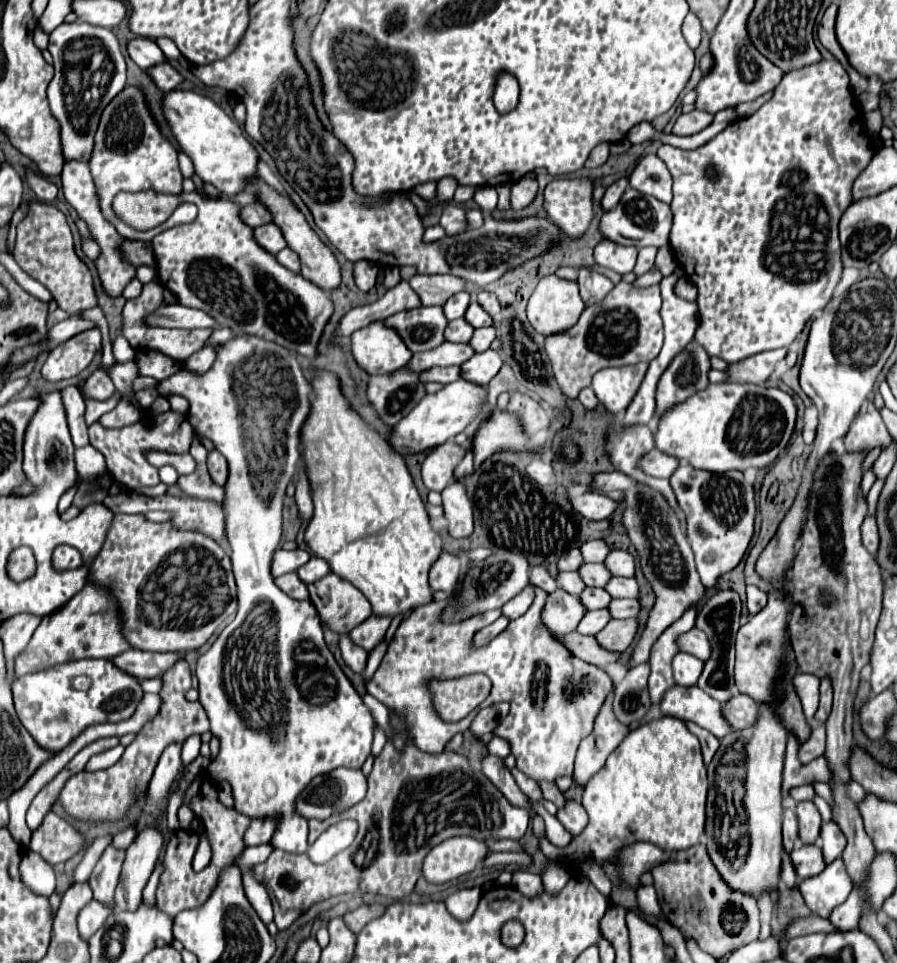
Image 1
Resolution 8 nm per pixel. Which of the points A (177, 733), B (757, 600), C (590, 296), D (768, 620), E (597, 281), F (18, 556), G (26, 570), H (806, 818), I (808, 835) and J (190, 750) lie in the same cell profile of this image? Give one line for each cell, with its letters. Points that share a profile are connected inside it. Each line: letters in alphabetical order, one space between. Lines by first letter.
A
B
C E
D
F G
H I
J

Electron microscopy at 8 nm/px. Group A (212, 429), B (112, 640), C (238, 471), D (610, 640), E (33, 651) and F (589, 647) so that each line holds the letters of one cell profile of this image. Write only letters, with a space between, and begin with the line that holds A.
A C
B E
D
F

